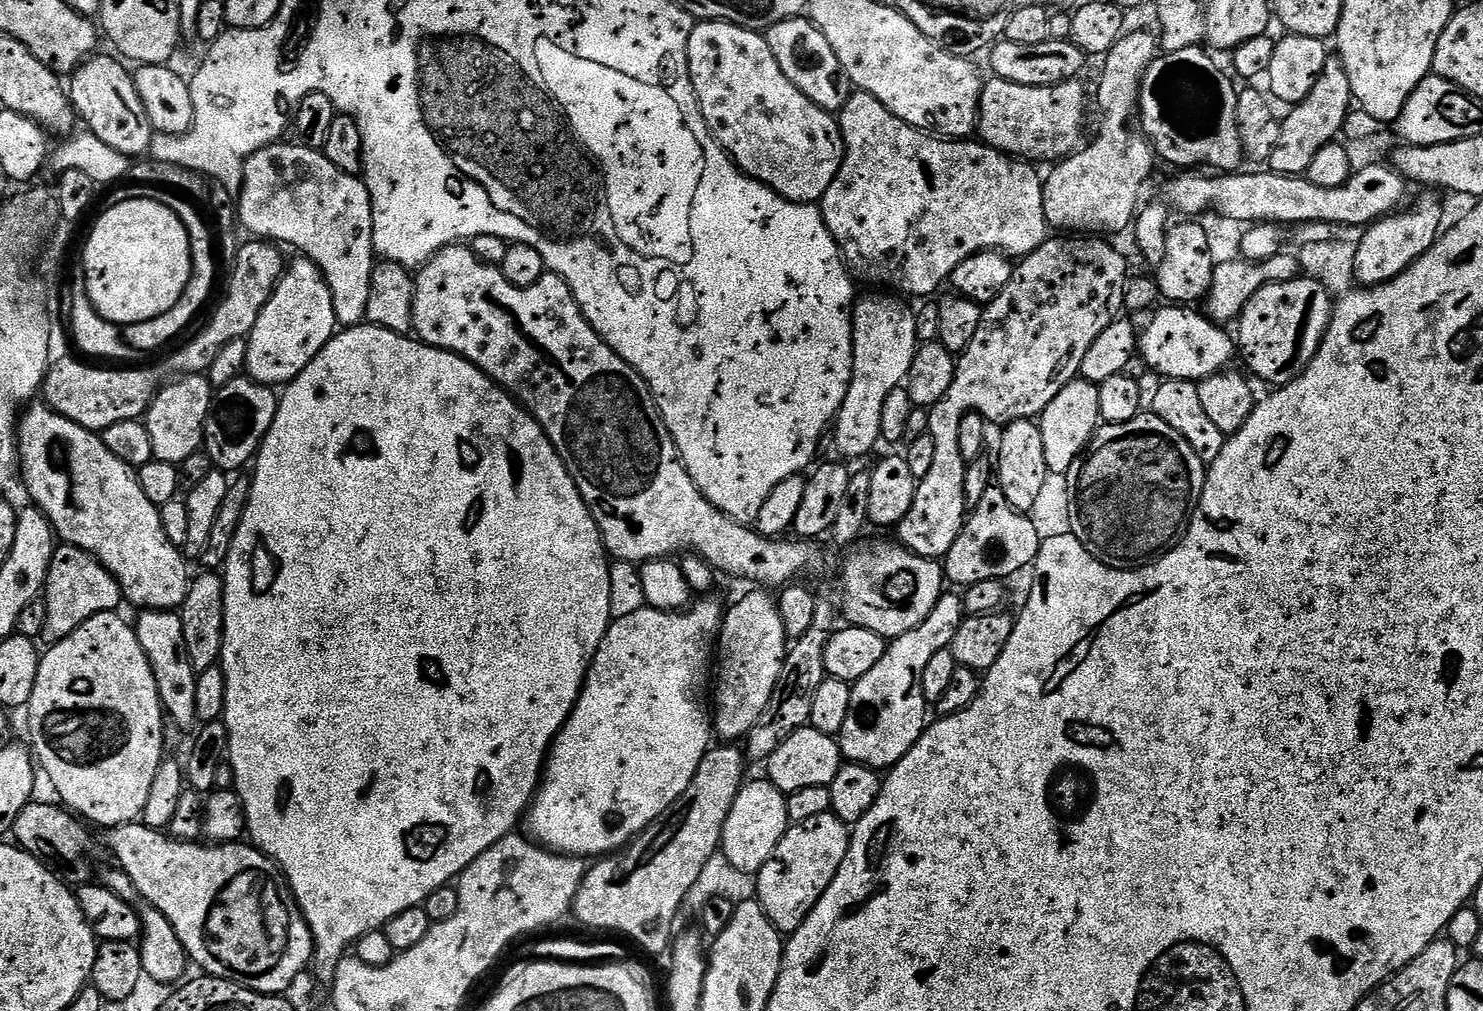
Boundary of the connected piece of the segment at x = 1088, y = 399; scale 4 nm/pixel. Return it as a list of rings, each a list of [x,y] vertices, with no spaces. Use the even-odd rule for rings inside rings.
[[[1083,378],[1071,380],[1060,393],[1046,406],[1044,413],[1038,417],[1042,446],[1046,450],[1046,466],[1053,477],[1063,477],[1074,466],[1074,462],[1084,452],[1092,440],[1092,435],[1100,427],[1098,410],[1098,387]]]

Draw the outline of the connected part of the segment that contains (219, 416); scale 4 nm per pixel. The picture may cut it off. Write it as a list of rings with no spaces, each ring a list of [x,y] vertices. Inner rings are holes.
[[[247,374],[236,376],[230,382],[226,382],[226,386],[215,389],[212,397],[212,405],[208,411],[208,417],[204,423],[204,442],[202,445],[203,455],[208,455],[208,460],[213,469],[219,470],[225,474],[233,474],[239,468],[244,468],[253,463],[259,452],[262,442],[266,438],[266,434],[270,430],[270,426],[276,417],[276,405],[278,396],[269,385],[259,384],[257,380],[252,379]]]

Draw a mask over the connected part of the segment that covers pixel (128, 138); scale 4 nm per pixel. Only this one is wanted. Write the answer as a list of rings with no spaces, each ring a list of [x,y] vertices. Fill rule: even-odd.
[[[100,55],[89,56],[71,73],[72,88],[67,89],[68,99],[72,102],[79,123],[92,132],[98,142],[106,142],[110,150],[123,156],[143,157],[151,149],[154,133],[150,118],[146,118],[146,106],[142,106],[142,98],[138,98],[138,86],[133,73],[127,72],[123,68],[125,65],[115,55]]]

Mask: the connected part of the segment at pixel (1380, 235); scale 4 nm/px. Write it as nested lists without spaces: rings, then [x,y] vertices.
[[[1428,190],[1423,193],[1411,206],[1384,216],[1373,224],[1367,225],[1365,238],[1357,245],[1357,257],[1354,261],[1356,271],[1355,283],[1360,286],[1385,284],[1398,274],[1402,274],[1415,260],[1422,258],[1430,246],[1441,235],[1440,223],[1444,220],[1444,208],[1435,191]]]

